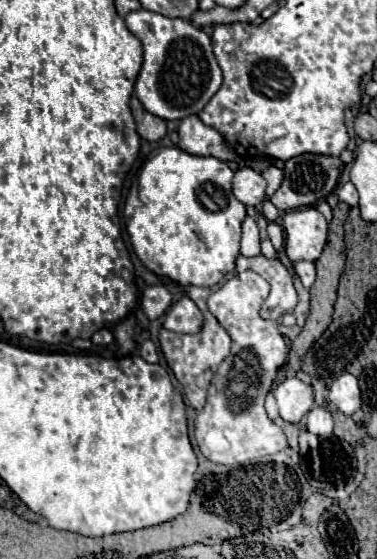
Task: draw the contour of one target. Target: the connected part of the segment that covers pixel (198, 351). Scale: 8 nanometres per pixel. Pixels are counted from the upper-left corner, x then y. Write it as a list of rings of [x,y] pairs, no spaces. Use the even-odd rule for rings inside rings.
[[[191,286],[187,292],[187,296],[201,308],[201,312],[205,316],[201,332],[197,332],[197,334],[175,334],[175,332],[165,330],[165,328],[161,328],[161,332],[159,332],[161,350],[167,358],[167,364],[175,372],[175,378],[181,382],[185,396],[189,400],[189,406],[193,406],[197,412],[205,406],[209,382],[211,382],[215,370],[219,368],[219,364],[227,358],[229,348],[231,348],[231,336],[227,334],[227,330],[223,330],[223,326],[217,322],[217,318],[207,310],[207,296],[209,295],[209,288],[197,286]]]

